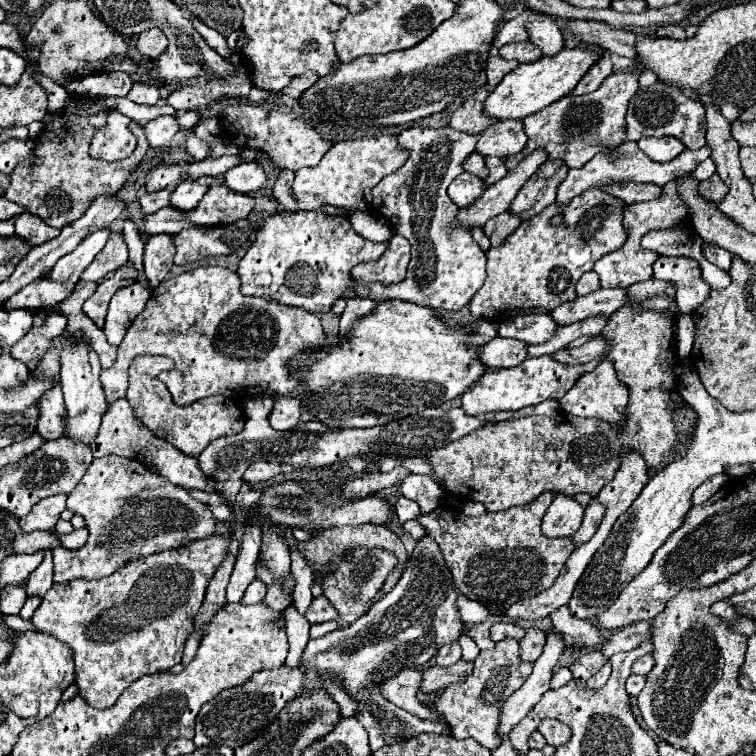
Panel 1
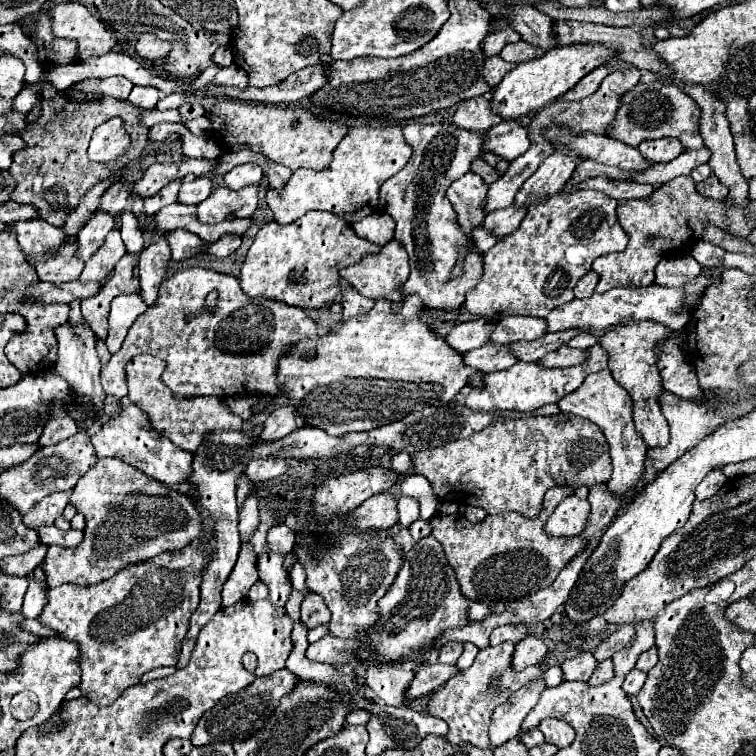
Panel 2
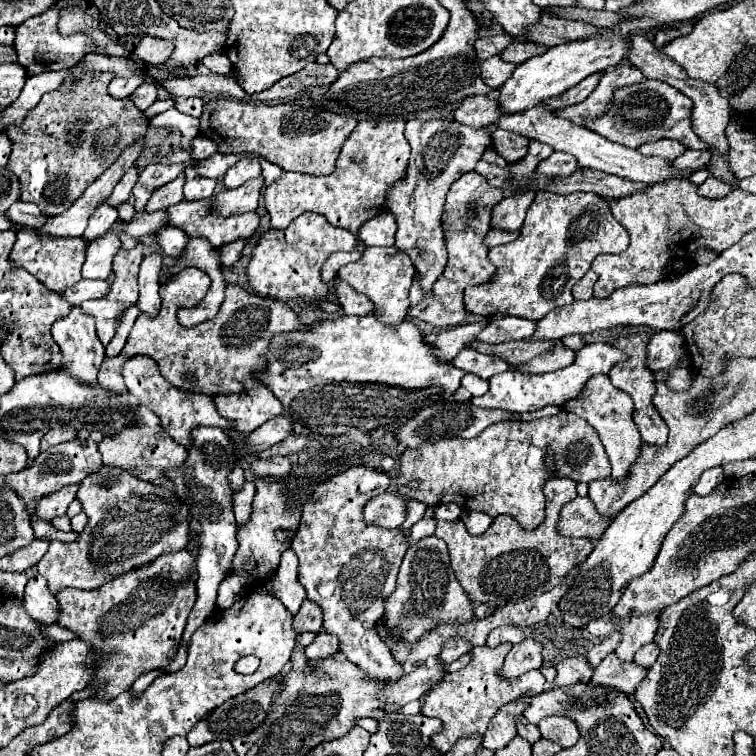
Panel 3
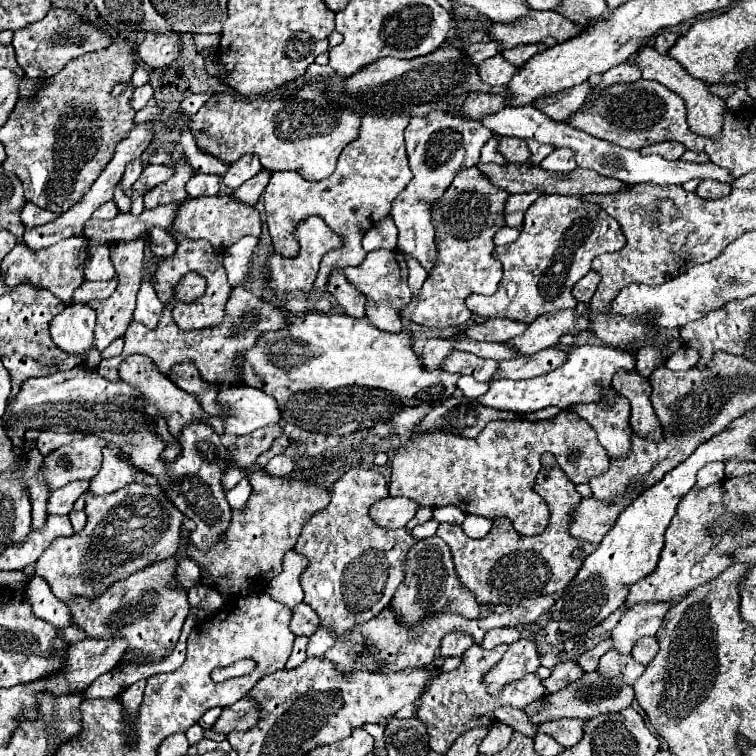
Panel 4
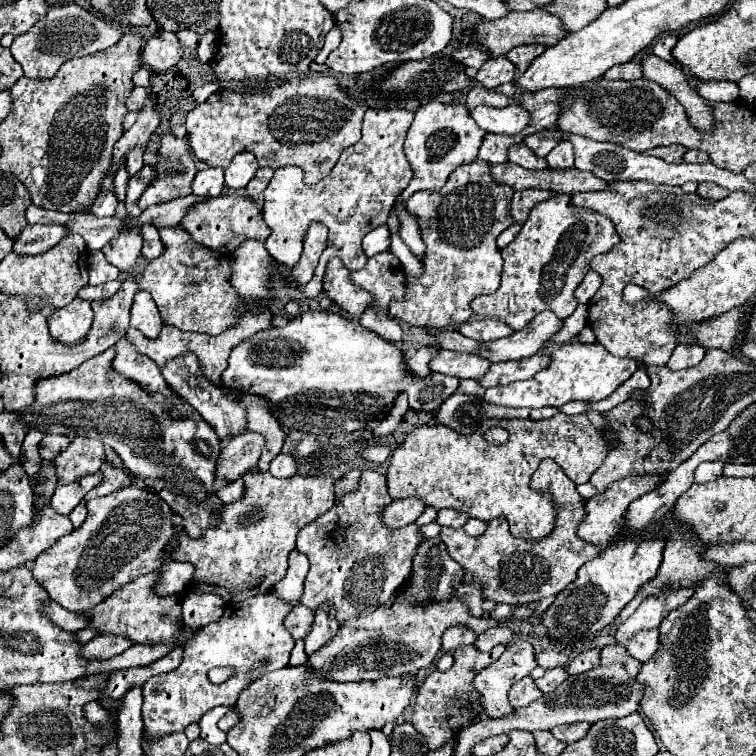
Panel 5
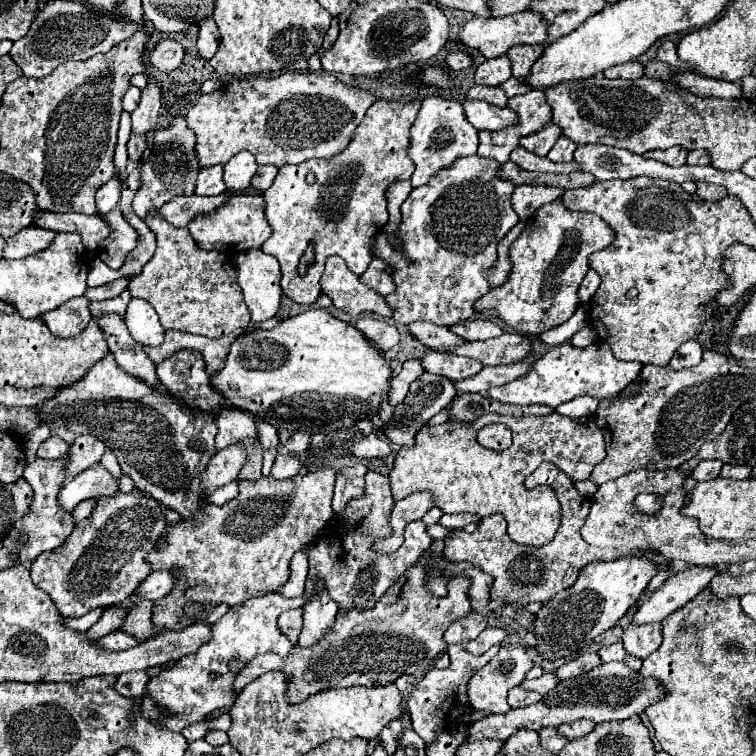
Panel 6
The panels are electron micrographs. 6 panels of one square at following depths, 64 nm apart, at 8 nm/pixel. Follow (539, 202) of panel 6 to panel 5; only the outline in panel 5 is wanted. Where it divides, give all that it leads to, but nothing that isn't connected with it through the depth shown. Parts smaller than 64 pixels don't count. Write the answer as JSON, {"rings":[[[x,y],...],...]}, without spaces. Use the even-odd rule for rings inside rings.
{"rings":[[[520,190],[520,192],[514,192],[512,196],[512,202],[510,202],[510,208],[512,208],[512,216],[516,220],[516,224],[524,224],[528,214],[530,214],[530,208],[552,198],[554,192],[548,192],[548,190]]]}

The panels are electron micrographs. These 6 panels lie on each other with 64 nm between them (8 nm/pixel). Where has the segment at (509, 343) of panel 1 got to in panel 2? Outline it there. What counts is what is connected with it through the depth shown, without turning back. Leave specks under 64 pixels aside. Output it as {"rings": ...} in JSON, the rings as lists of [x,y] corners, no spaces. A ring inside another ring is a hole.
{"rings":[[[492,342],[484,344],[482,348],[464,352],[462,356],[464,356],[464,364],[468,364],[470,368],[476,368],[482,374],[506,370],[518,362],[504,346],[492,344]]]}

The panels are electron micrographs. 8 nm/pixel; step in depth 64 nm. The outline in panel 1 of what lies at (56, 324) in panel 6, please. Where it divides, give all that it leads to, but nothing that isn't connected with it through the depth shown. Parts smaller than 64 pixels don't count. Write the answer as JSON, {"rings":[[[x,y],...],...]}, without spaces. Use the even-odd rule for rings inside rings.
{"rings":[[[72,340],[70,346],[64,346],[64,352],[60,352],[60,382],[62,382],[64,402],[68,408],[66,436],[84,444],[92,444],[100,428],[100,420],[108,410],[98,376],[100,376],[100,360],[96,352],[88,348],[88,344],[84,344],[82,340]]]}

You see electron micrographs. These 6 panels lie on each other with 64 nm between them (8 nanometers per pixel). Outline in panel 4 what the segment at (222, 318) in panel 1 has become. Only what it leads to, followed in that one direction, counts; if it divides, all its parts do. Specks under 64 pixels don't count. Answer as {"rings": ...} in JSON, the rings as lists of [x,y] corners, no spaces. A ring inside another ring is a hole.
{"rings":[[[188,274],[182,278],[182,282],[176,286],[176,300],[196,300],[204,292],[204,278],[200,274]],[[234,288],[232,296],[226,304],[226,316],[224,316],[220,328],[204,328],[204,330],[186,330],[184,332],[184,330],[176,328],[176,324],[172,322],[170,308],[164,308],[164,314],[154,330],[148,330],[144,324],[132,322],[128,326],[128,332],[124,334],[124,352],[118,358],[102,360],[98,366],[98,374],[110,382],[120,382],[118,364],[122,362],[122,358],[130,356],[130,354],[144,354],[144,356],[150,356],[152,360],[156,360],[156,366],[160,368],[162,374],[168,374],[170,368],[178,362],[192,360],[208,384],[216,386],[218,390],[232,388],[232,386],[240,384],[240,378],[238,378],[236,370],[232,368],[232,362],[236,360],[236,352],[244,350],[244,348],[252,348],[256,344],[256,338],[262,332],[278,330],[284,326],[288,326],[288,322],[280,308],[276,308],[268,302],[262,302],[260,298],[252,296],[252,292],[248,292],[244,288]]]}

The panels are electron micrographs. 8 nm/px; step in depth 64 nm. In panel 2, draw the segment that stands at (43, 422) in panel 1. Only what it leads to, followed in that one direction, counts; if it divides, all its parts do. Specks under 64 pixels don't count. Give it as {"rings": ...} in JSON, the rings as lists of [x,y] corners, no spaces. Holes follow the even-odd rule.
{"rings":[[[54,402],[54,412],[52,412],[52,418],[48,420],[48,424],[44,426],[44,434],[40,438],[40,446],[52,446],[52,444],[58,444],[60,440],[64,438],[70,438],[78,432],[78,426],[72,418],[68,416],[62,416],[64,410],[62,410],[62,404],[60,402]]]}

